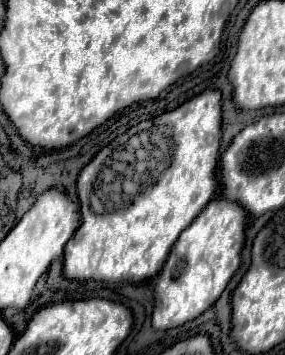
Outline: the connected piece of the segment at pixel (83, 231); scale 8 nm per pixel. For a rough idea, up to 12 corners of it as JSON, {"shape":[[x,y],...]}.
{"shape":[[219,91],[77,179],[63,277],[153,279],[213,197]]}

